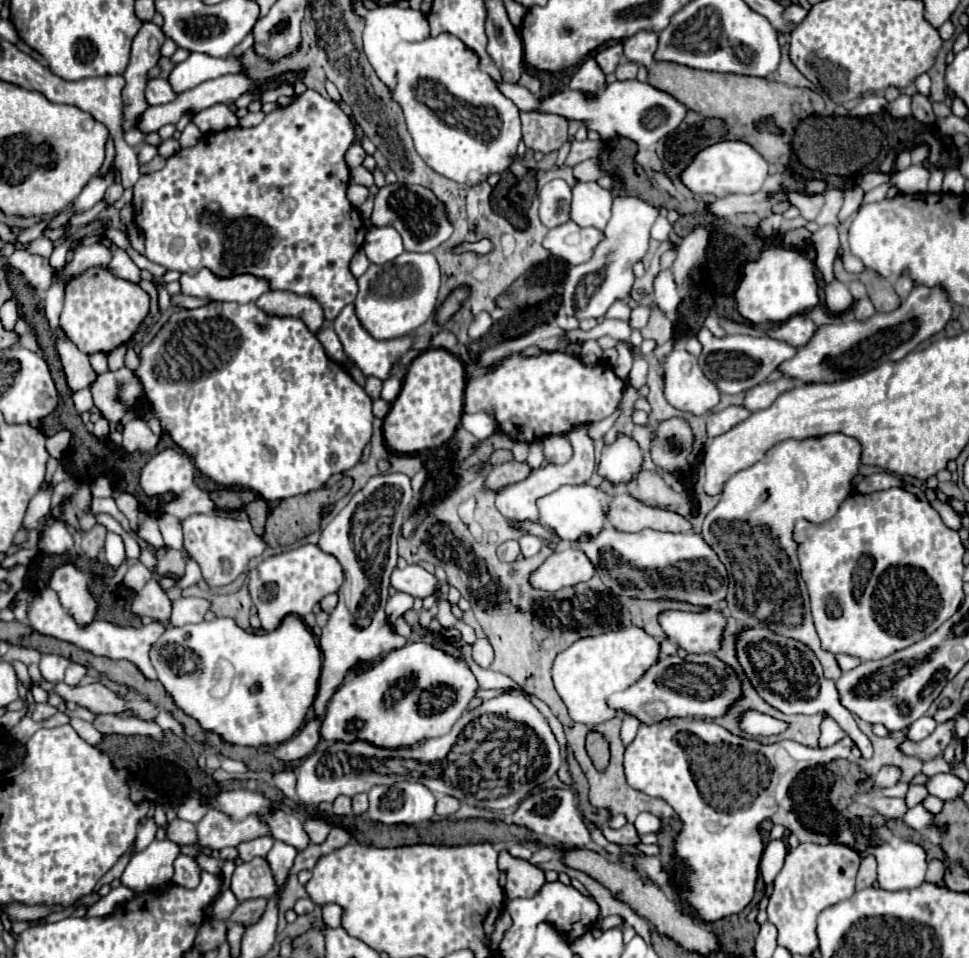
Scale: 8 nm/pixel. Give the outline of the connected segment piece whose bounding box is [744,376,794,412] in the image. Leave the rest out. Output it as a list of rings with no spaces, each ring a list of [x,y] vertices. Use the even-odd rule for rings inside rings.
[[[782,376],[782,378],[772,380],[772,382],[758,384],[756,388],[750,388],[750,390],[746,392],[744,408],[750,410],[750,412],[768,408],[780,394],[784,394],[784,392],[790,390],[792,386],[794,386],[794,380],[788,380],[788,376]]]

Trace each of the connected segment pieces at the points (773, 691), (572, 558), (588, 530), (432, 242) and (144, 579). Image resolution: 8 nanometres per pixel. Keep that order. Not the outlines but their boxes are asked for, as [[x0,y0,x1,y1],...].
[[736,628,872,758],[530,548,594,592],[538,484,608,542],[372,184,452,252],[124,562,152,592]]

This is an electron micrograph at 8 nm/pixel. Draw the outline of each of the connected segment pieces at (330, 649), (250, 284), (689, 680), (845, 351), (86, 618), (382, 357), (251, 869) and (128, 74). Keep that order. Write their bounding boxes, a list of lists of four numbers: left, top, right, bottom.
[[314,474,414,716],[180,268,270,302],[608,654,740,724],[780,286,952,382],[50,564,96,624],[334,304,418,380],[230,858,276,902],[122,22,164,130]]

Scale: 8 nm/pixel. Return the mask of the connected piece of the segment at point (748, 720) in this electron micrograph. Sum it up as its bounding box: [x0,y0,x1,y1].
[740,710,788,738]

